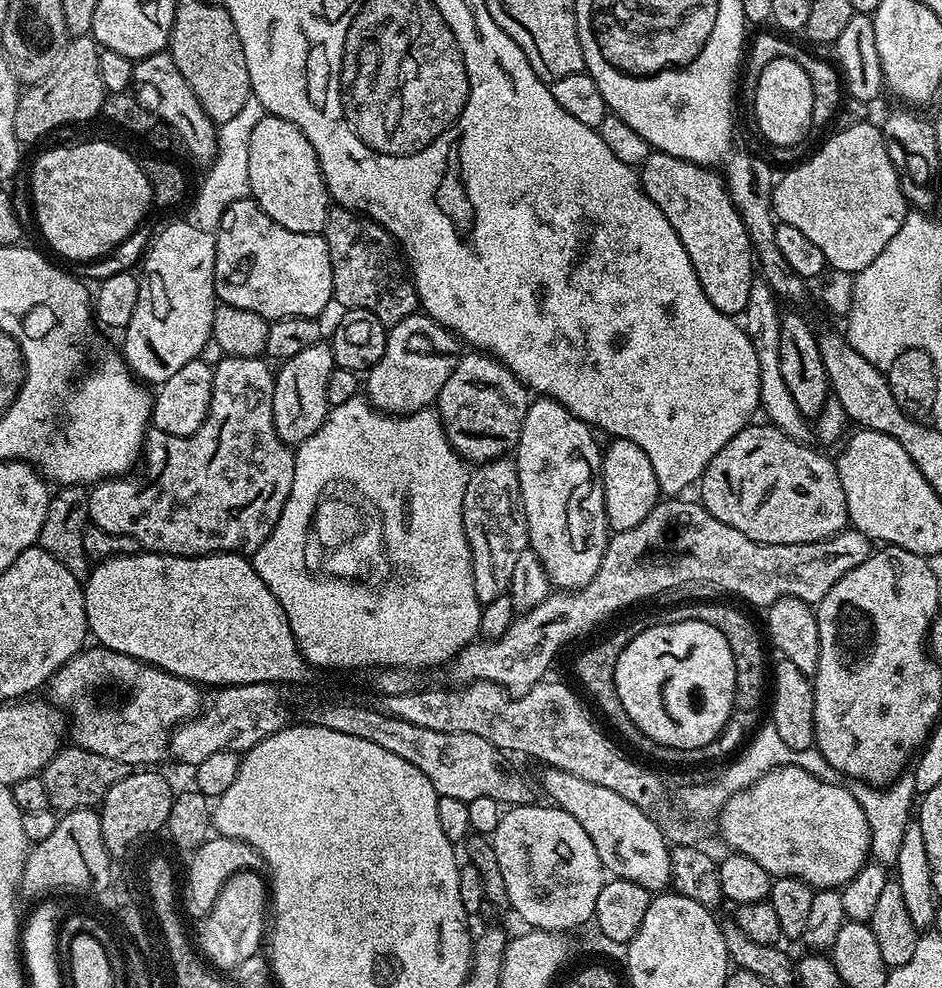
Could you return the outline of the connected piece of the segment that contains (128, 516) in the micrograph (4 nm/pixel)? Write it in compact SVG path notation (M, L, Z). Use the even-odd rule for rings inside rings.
M225 356L219 357L220 361L215 361L212 370L212 401L210 402L210 410L206 414L206 418L202 422L202 426L198 426L198 430L194 434L189 436L171 436L166 434L162 430L158 430L154 427L149 427L147 436L144 437L144 451L135 467L135 469L123 476L113 476L111 480L102 480L91 485L88 494L88 518L89 521L95 527L102 530L110 530L110 534L122 534L123 536L129 536L130 538L138 538L141 549L149 552L161 552L163 556L208 556L211 552L235 552L237 554L251 554L257 552L261 546L266 542L266 538L270 538L270 534L274 530L274 526L278 522L278 518L282 514L282 506L286 506L286 498L290 494L290 486L294 486L294 462L296 461L295 451L289 445L285 444L281 440L278 430L274 426L274 410L272 409L272 385L270 381L273 379L273 369L270 367L267 359L251 356L250 358L242 358L241 356Z

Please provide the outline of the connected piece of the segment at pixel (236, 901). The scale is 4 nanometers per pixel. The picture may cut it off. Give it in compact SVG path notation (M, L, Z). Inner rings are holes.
M248 869L231 875L223 883L214 906L199 923L199 949L204 956L206 954L210 958L214 964L212 966L219 971L232 972L240 963L259 953L261 949L259 946L264 932L268 886L258 873L255 869Z

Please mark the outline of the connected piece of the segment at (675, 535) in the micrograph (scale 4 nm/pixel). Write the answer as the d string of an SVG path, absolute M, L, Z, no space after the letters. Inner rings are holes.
M664 498L656 503L654 510L625 532L617 532L608 541L608 548L602 558L598 572L590 579L588 585L576 591L553 591L538 606L527 609L497 640L477 639L467 644L456 659L451 661L452 676L457 685L474 684L477 680L485 680L491 684L499 684L501 688L512 694L519 694L539 684L544 672L552 664L552 659L559 654L560 648L567 646L571 640L579 638L583 632L591 630L595 624L603 622L607 616L644 600L647 596L656 596L667 588L680 588L683 584L713 584L724 592L733 592L741 596L748 604L757 604L760 610L767 609L769 604L781 600L784 596L793 596L810 605L817 605L834 586L854 566L862 566L866 558L874 551L873 541L868 539L854 527L847 527L836 536L818 542L805 544L763 544L746 538L734 526L726 526L726 522L718 522L714 514L704 509L703 504L695 499Z

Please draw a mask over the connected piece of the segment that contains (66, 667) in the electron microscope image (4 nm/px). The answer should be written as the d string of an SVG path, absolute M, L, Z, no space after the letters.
M88 646L76 653L71 660L63 664L57 672L52 675L51 680L46 685L46 696L51 703L66 713L70 721L70 736L72 732L71 743L77 748L85 748L94 754L103 754L106 758L114 758L114 762L122 762L129 766L156 766L156 763L170 752L170 733L172 729L183 724L184 721L192 719L202 708L202 696L200 700L201 689L190 680L184 680L180 676L175 676L169 672L164 672L160 668L155 668L153 664L143 664L140 660L130 658L126 654L118 654L109 648L99 646Z

